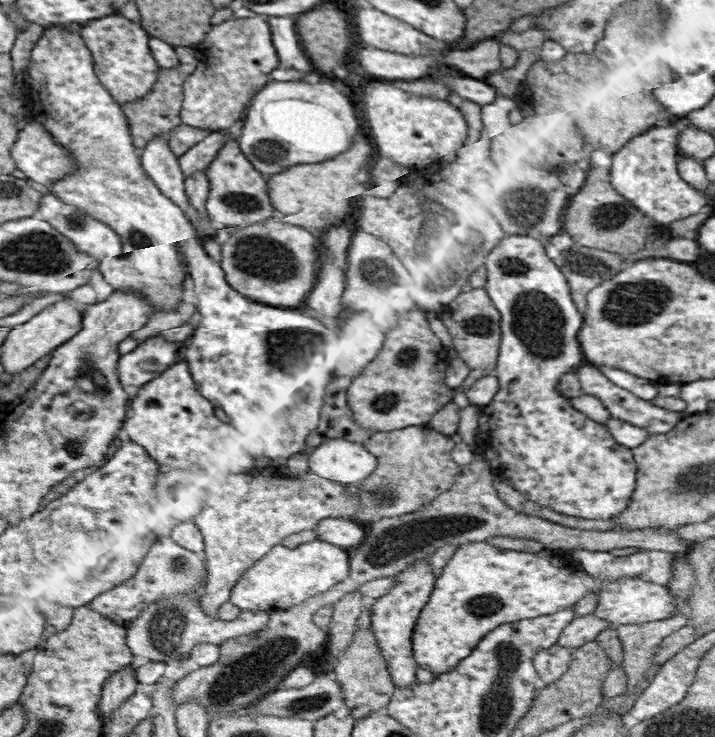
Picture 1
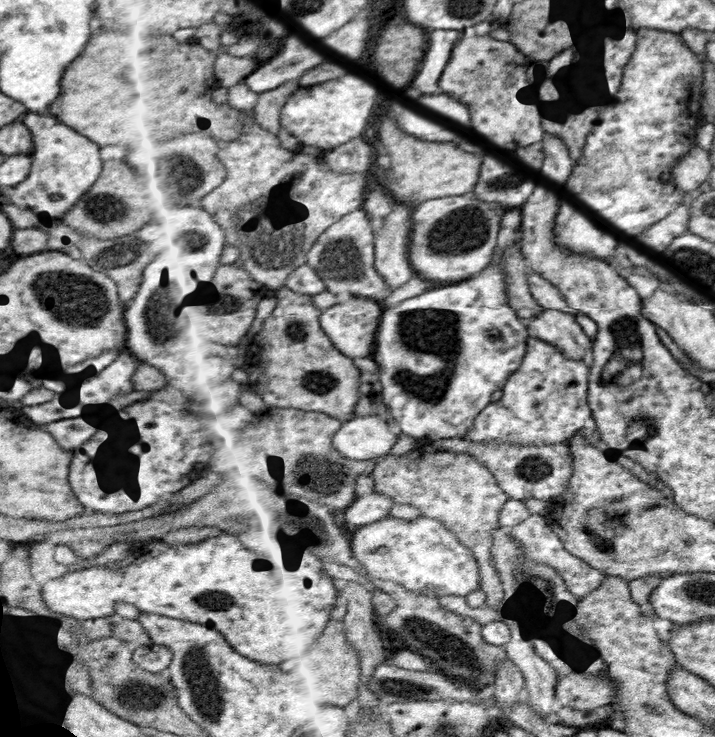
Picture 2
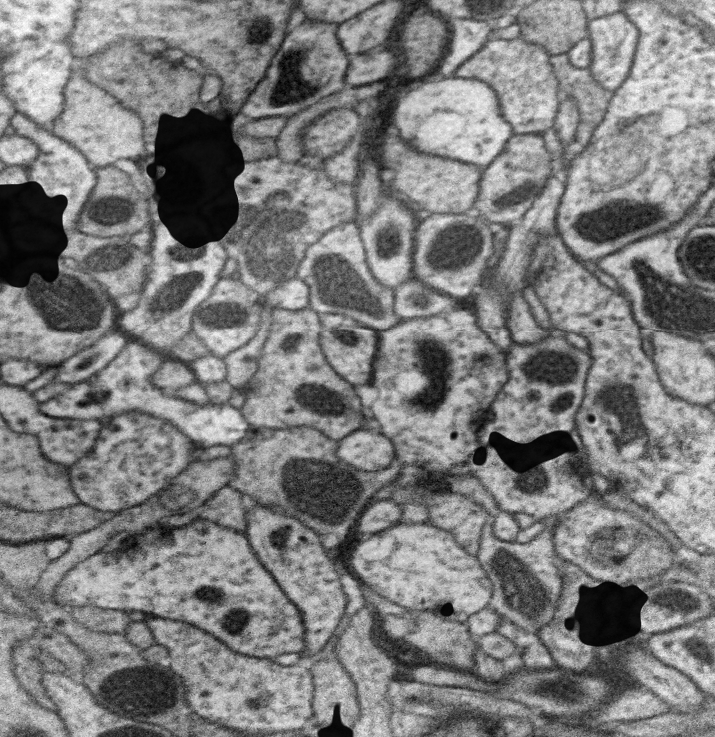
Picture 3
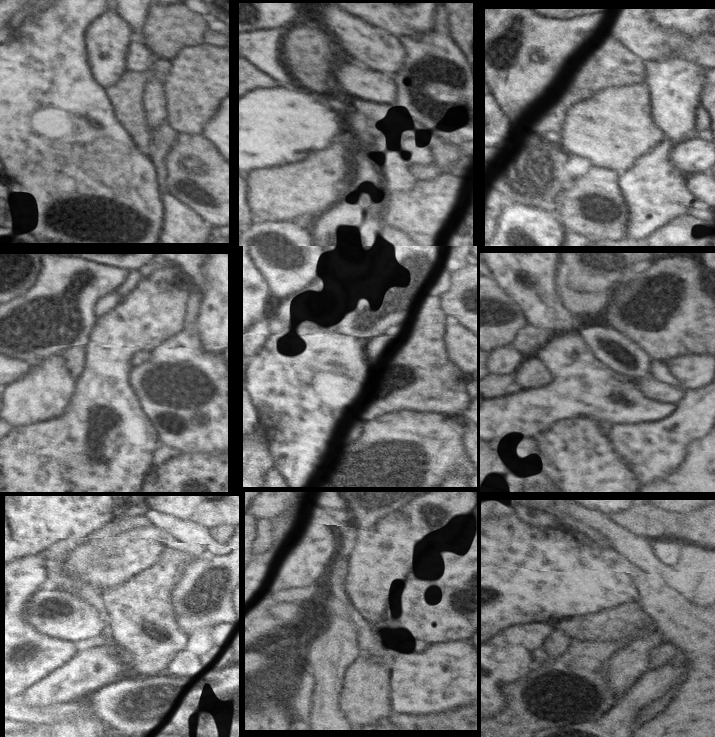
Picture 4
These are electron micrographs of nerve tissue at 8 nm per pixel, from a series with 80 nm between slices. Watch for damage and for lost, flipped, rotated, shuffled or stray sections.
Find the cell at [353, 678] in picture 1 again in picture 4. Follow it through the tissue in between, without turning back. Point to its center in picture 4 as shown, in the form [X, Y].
[366, 694]

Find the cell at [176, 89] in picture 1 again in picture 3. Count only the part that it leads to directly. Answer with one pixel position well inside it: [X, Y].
[591, 99]

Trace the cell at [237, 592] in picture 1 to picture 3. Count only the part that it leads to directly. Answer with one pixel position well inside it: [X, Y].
[417, 566]

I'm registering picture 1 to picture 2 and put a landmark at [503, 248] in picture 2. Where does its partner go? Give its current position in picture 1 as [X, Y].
[215, 270]

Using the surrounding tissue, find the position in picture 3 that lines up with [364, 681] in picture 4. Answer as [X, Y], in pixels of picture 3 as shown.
[336, 695]

